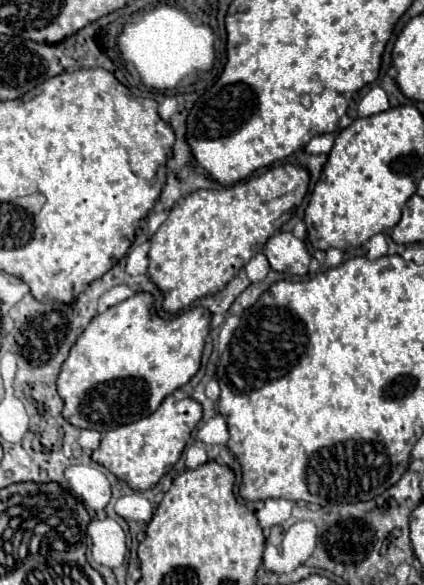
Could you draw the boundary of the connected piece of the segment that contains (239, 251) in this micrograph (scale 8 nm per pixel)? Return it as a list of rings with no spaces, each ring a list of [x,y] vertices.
[[[280,164],[234,186],[226,186],[220,190],[196,190],[188,194],[180,204],[176,204],[166,222],[152,236],[148,252],[148,276],[164,292],[164,310],[176,314],[180,310],[186,310],[194,300],[222,290],[240,272],[240,268],[248,264],[252,256],[262,252],[268,238],[272,238],[282,228],[282,224],[286,224],[294,216],[298,204],[308,192],[308,184],[308,168]]]

